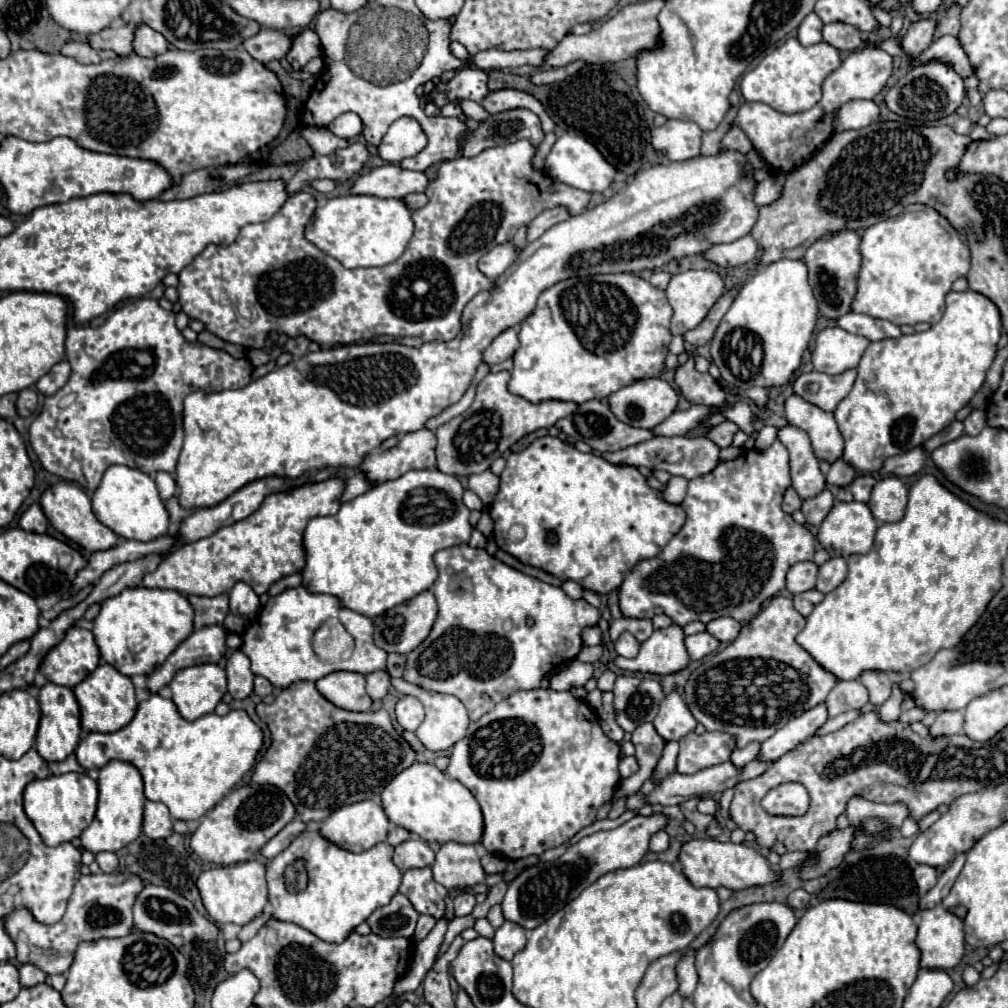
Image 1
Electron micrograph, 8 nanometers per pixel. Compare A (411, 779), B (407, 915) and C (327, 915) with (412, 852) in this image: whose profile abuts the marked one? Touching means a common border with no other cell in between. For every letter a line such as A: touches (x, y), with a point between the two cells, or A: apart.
A: touches (422, 838)
B: apart
C: touches (394, 861)

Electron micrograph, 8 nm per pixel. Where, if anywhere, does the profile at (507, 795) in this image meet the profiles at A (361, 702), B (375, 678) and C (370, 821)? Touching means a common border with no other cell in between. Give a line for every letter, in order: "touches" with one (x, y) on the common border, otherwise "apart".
A: apart
B: apart
C: apart

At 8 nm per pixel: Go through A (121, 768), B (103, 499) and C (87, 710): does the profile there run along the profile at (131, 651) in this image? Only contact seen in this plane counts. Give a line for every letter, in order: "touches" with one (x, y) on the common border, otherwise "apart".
A: apart
B: apart
C: touches (117, 670)

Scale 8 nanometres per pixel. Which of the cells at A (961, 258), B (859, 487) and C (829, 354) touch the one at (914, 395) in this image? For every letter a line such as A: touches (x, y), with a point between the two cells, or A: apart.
A: touches (944, 309)
B: touches (868, 473)
C: touches (862, 355)

